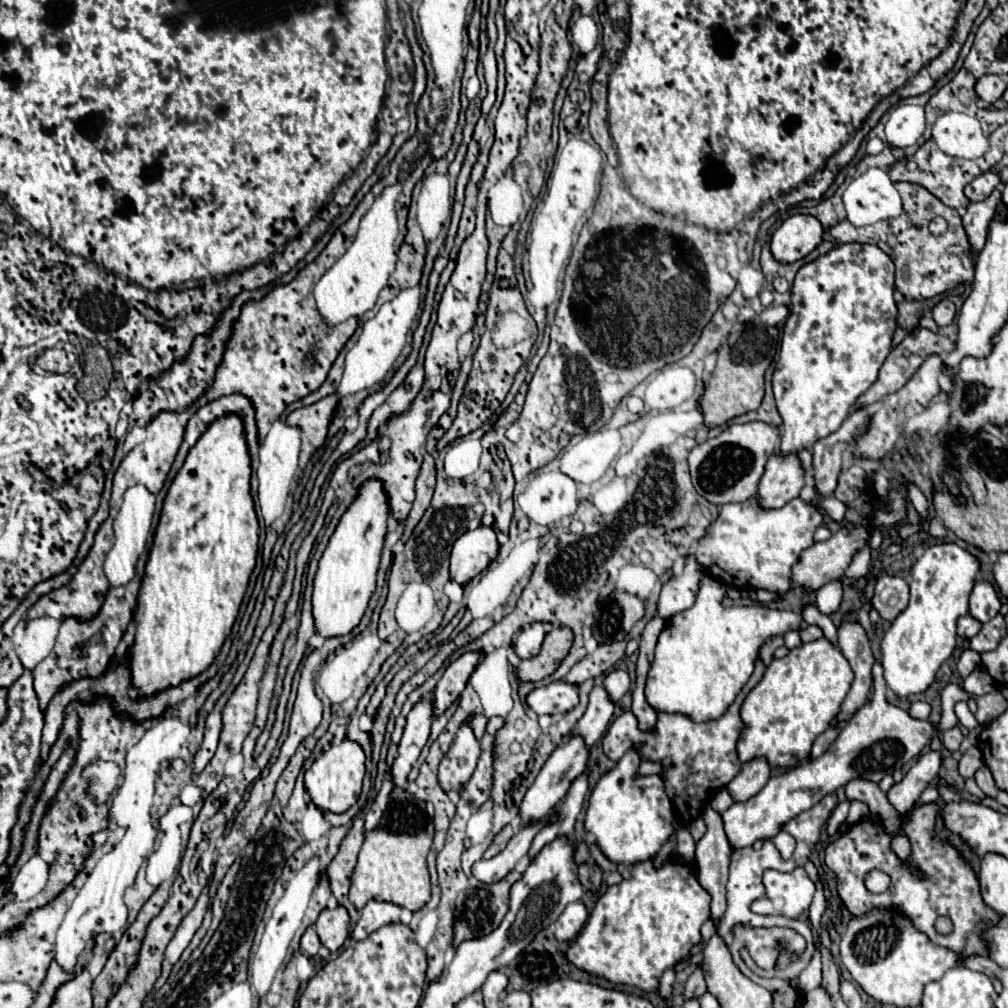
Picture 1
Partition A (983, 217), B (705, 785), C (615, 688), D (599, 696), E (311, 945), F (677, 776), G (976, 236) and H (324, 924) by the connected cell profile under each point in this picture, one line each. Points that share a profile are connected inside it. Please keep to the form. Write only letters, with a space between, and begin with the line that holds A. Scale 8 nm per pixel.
A G
B F
C
D
E
H

